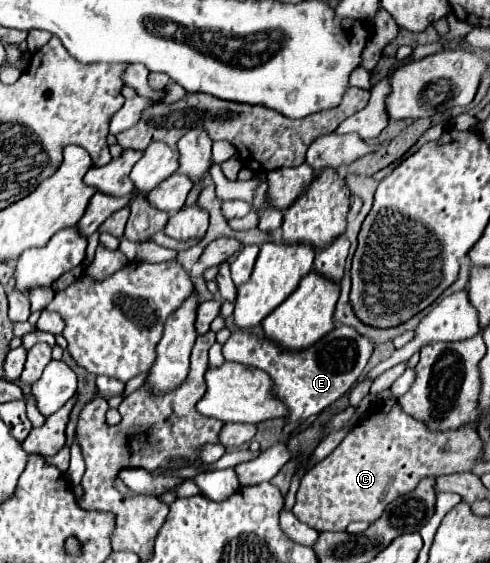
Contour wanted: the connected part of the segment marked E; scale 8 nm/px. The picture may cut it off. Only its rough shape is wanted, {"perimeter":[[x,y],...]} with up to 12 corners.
{"perimeter":[[338,326],[308,350],[238,330],[222,352],[268,372],[288,422],[358,382],[372,342]]}

